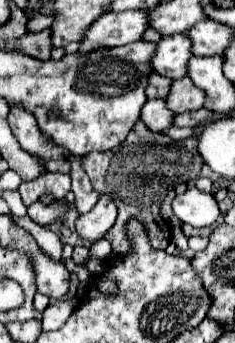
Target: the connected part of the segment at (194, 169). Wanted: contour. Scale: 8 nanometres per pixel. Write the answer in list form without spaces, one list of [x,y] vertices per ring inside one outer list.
[[[138,122],[136,128],[128,134],[122,146],[102,152],[102,154],[88,154],[82,158],[82,170],[88,174],[94,190],[98,194],[110,194],[118,206],[118,220],[112,230],[104,236],[110,244],[114,254],[124,254],[128,250],[124,224],[126,218],[136,216],[150,228],[150,242],[154,248],[164,250],[170,242],[170,228],[166,226],[164,218],[160,216],[160,206],[170,190],[178,182],[190,182],[200,176],[204,160],[198,152],[198,136],[184,138],[174,142],[166,134],[156,134],[146,128],[146,124]]]

